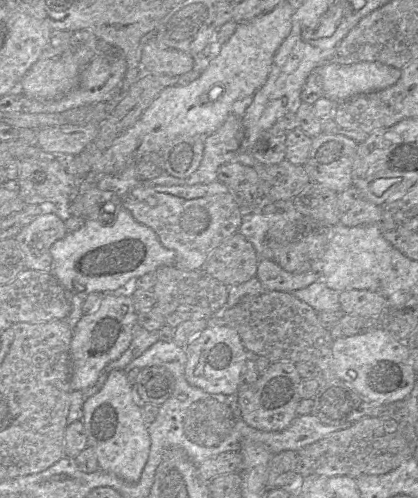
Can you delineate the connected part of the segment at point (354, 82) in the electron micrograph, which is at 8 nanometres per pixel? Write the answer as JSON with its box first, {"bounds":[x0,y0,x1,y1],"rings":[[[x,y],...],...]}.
{"bounds":[320,62,401,103],"rings":[[[380,62],[324,63],[320,75],[323,96],[339,103],[361,93],[394,85],[401,76],[401,69]]]}

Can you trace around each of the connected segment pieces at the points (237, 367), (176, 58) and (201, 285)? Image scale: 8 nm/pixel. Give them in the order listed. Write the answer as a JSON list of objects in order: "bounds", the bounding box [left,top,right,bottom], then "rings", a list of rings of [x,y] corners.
[{"bounds":[184,325,247,394],"rings":[[[227,325],[206,327],[184,348],[187,354],[185,377],[190,385],[211,394],[237,394],[247,357],[235,329]]]},{"bounds":[141,37,194,75],"rings":[[[152,37],[142,47],[141,66],[144,72],[153,74],[182,75],[192,70],[194,57],[176,49],[161,48]]]},{"bounds":[153,265,229,328],"rings":[[[171,265],[159,267],[155,272],[157,281],[153,292],[157,297],[157,305],[165,317],[166,325],[176,328],[187,320],[209,319],[224,309],[229,286],[215,279],[205,270],[183,270]]]}]

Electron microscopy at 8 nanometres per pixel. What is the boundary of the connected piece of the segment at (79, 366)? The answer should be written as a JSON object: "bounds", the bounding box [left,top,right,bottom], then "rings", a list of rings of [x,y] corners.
{"bounds":[71,294,137,391],"rings":[[[106,294],[95,311],[80,318],[73,329],[71,340],[71,391],[82,391],[93,386],[106,365],[127,350],[137,325],[137,316],[132,304],[132,295]]]}

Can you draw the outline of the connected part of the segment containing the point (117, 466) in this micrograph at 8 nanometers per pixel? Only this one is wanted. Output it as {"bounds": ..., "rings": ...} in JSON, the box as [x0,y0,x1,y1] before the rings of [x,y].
{"bounds":[82,369,151,482],"rings":[[[122,369],[111,371],[103,387],[85,400],[82,413],[88,445],[94,449],[100,469],[127,482],[137,482],[148,460],[151,439],[142,408],[133,401],[127,372]]]}

